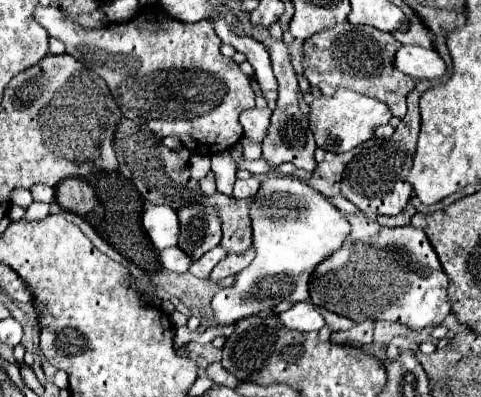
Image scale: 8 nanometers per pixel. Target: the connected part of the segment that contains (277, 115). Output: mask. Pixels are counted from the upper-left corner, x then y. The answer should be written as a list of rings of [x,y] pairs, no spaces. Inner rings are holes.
[[[240,24],[240,33],[246,33],[250,37],[263,43],[270,54],[271,64],[274,67],[274,75],[278,79],[278,99],[276,99],[276,109],[272,113],[272,121],[270,121],[270,129],[268,135],[262,143],[262,155],[264,159],[272,165],[278,167],[284,161],[294,163],[298,169],[312,173],[316,169],[316,159],[314,159],[314,151],[316,151],[316,141],[314,135],[308,127],[308,119],[300,113],[298,109],[298,81],[296,81],[296,73],[292,69],[292,63],[288,59],[288,45],[284,41],[276,41],[269,32],[269,29],[259,26]]]

